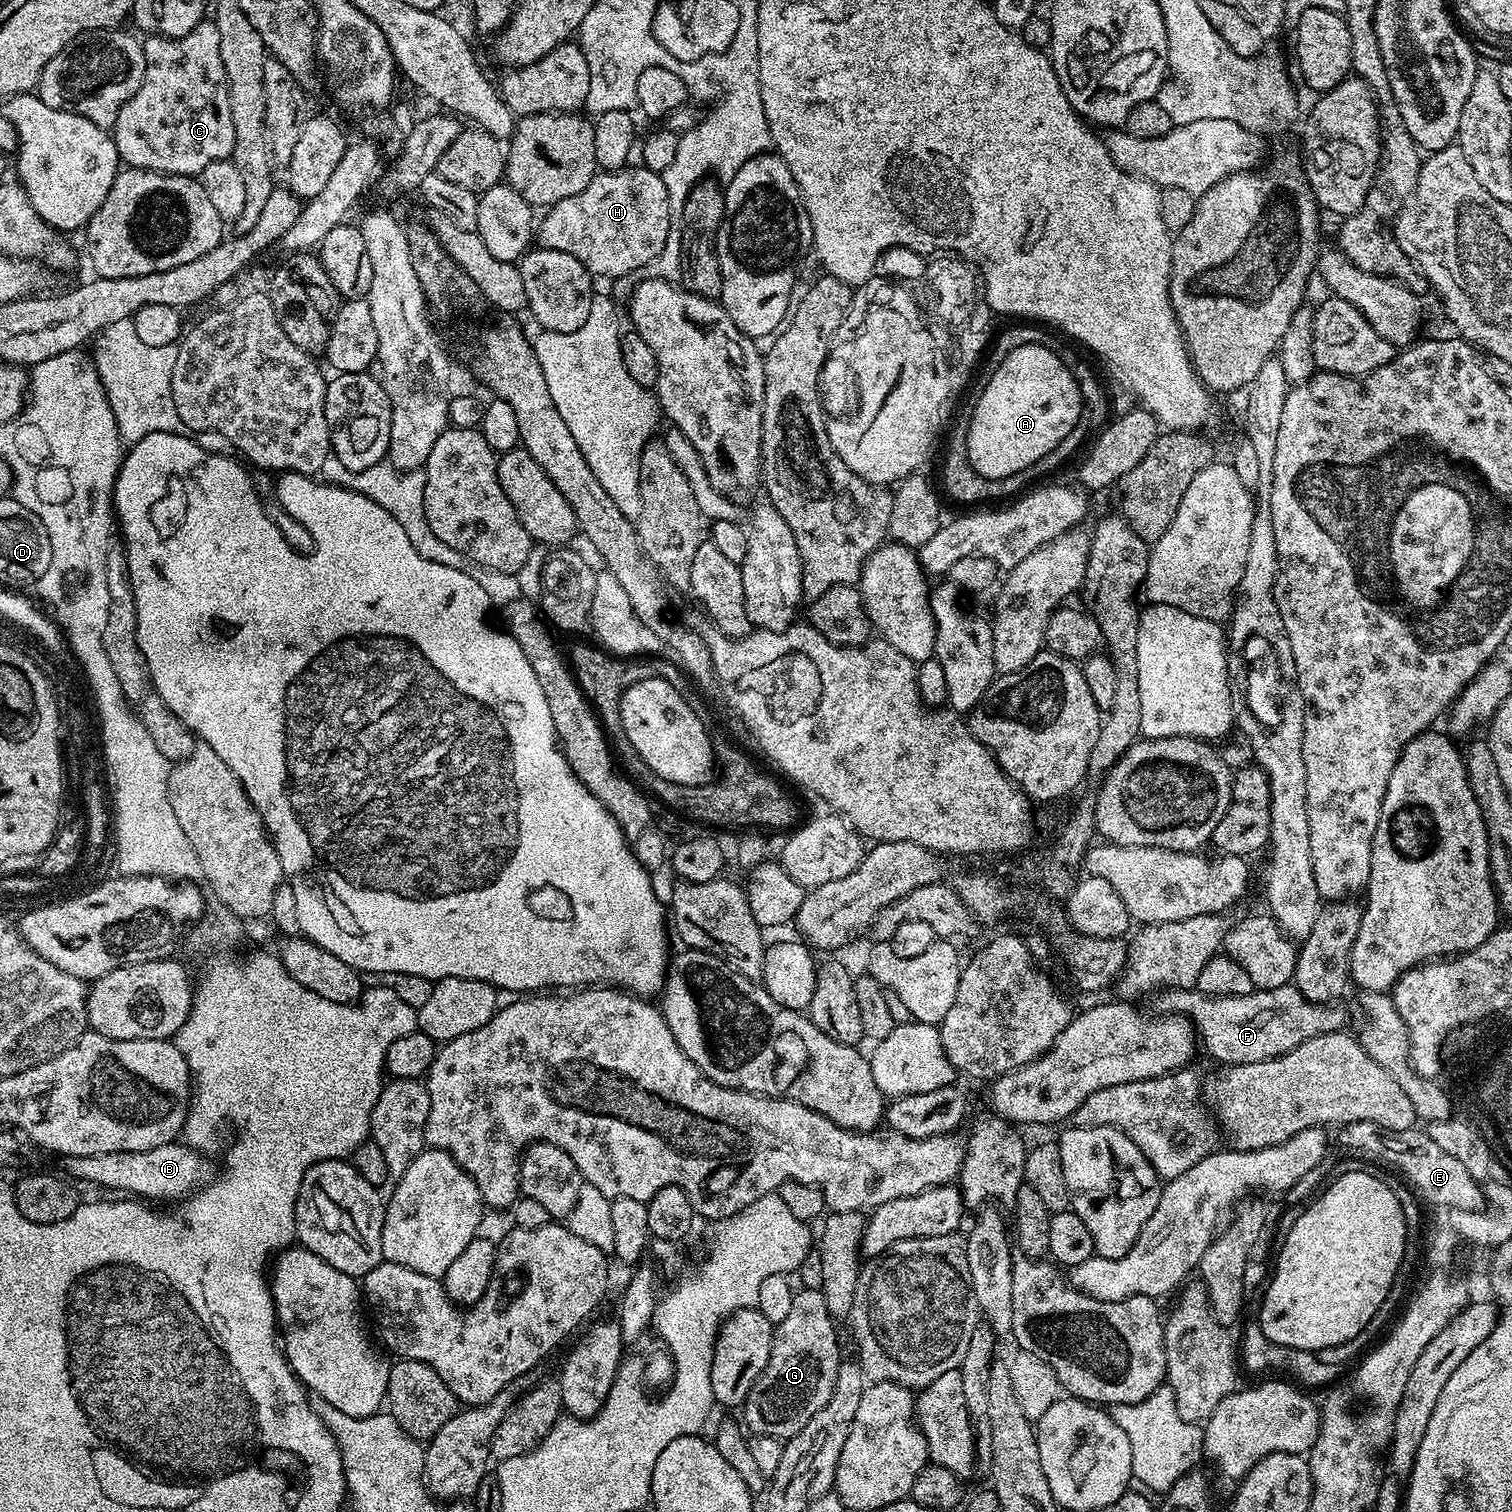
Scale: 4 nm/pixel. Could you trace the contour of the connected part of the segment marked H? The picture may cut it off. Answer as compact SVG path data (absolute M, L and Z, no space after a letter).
M632 167L597 171L586 190L551 205L538 220L539 247L574 254L596 278L628 278L651 260L659 261L666 238L674 231L668 191L661 173Z

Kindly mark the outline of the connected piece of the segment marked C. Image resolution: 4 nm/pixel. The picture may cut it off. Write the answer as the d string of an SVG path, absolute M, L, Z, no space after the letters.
M205 18L201 20L198 26L194 26L194 30L190 30L190 34L175 38L152 34L143 41L143 45L144 53L146 54L144 81L138 90L138 94L134 94L134 98L130 98L130 102L126 102L126 106L122 106L122 110L118 110L118 122L110 132L112 139L116 142L118 154L121 161L130 168L141 168L151 172L165 172L171 176L199 177L200 173L206 170L206 166L210 166L210 162L229 159L234 150L234 132L236 127L234 126L234 117L230 114L230 86L226 76L226 66L222 62L222 49L218 42L218 26L211 19Z

